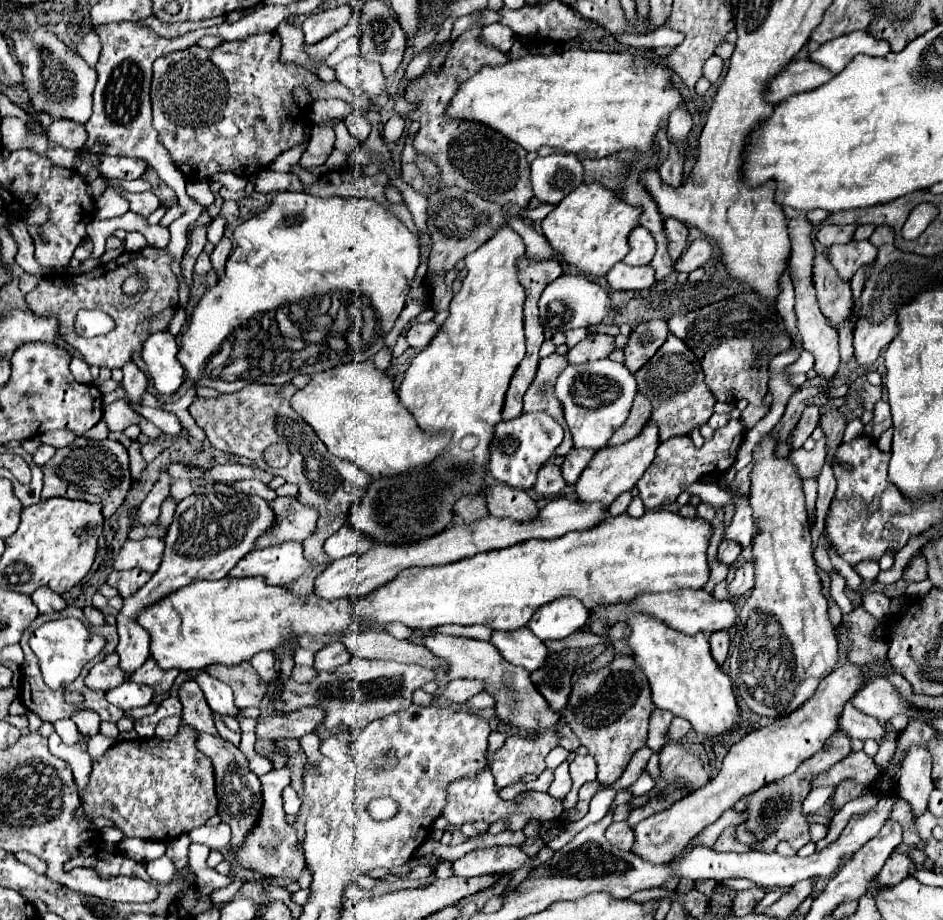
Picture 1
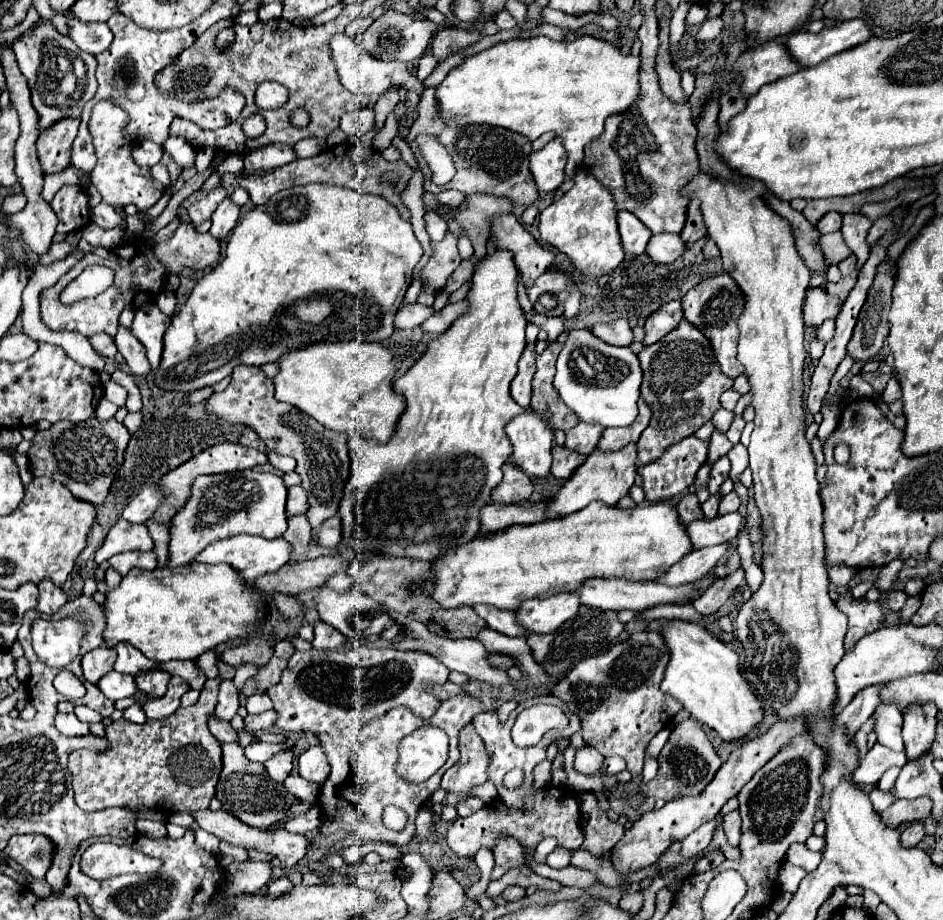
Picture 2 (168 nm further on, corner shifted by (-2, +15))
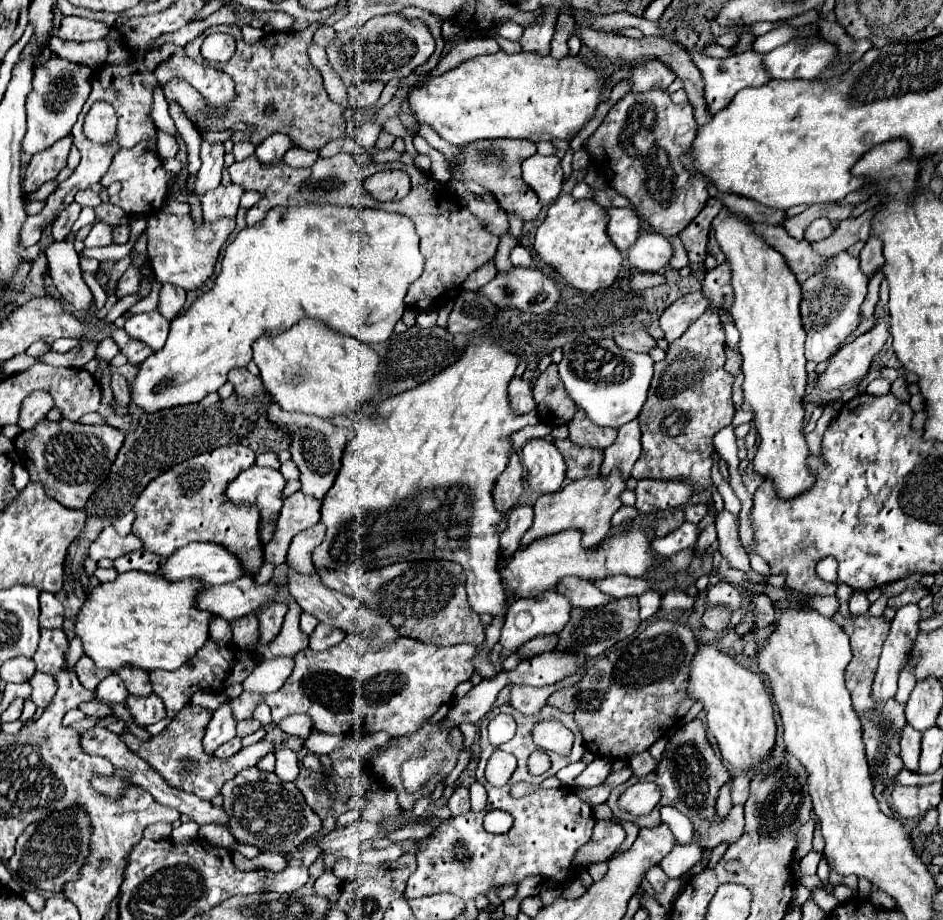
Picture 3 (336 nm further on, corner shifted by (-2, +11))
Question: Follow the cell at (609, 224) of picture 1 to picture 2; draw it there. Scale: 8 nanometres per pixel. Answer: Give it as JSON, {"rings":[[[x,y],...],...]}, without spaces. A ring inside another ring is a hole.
{"rings":[[[580,169],[574,187],[540,213],[540,239],[566,253],[572,265],[590,277],[602,277],[624,261],[624,249],[616,233],[614,199],[588,169]]]}

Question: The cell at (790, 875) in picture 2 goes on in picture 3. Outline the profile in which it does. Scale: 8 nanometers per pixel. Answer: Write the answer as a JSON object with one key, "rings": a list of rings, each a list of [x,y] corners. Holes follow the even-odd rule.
{"rings":[[[812,849],[806,857],[800,859],[796,877],[800,879],[800,877],[806,877],[806,875],[814,875],[814,873],[816,873],[816,867],[818,867],[818,863],[820,863],[820,859],[822,859],[822,853],[818,853],[818,851]]]}

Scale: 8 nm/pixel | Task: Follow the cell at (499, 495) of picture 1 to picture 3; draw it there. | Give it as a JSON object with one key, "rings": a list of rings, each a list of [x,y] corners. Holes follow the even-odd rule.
{"rings":[[[512,453],[506,471],[500,475],[500,479],[496,481],[496,487],[494,487],[496,509],[502,513],[508,513],[510,509],[514,509],[520,503],[522,495],[524,495],[524,467],[522,467],[518,455]]]}

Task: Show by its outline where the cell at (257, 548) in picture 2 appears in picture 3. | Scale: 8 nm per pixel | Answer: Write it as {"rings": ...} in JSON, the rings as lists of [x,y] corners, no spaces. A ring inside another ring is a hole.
{"rings":[[[190,543],[170,555],[162,575],[168,581],[198,577],[206,585],[222,585],[244,577],[244,565],[236,553],[212,543]]]}

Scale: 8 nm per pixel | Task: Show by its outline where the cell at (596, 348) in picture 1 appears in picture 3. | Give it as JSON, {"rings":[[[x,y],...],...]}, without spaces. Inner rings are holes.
{"rings":[[[638,329],[638,331],[628,333],[628,335],[616,335],[614,341],[622,349],[630,349],[630,351],[638,351],[638,353],[648,353],[648,349],[652,349],[656,345],[652,335],[644,329]]]}

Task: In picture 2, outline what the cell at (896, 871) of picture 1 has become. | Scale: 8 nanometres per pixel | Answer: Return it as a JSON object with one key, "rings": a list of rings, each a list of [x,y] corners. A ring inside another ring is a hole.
{"rings":[[[910,823],[904,831],[902,831],[902,845],[904,847],[916,847],[920,841],[922,841],[922,837],[924,837],[926,833],[924,833],[924,823]]]}

